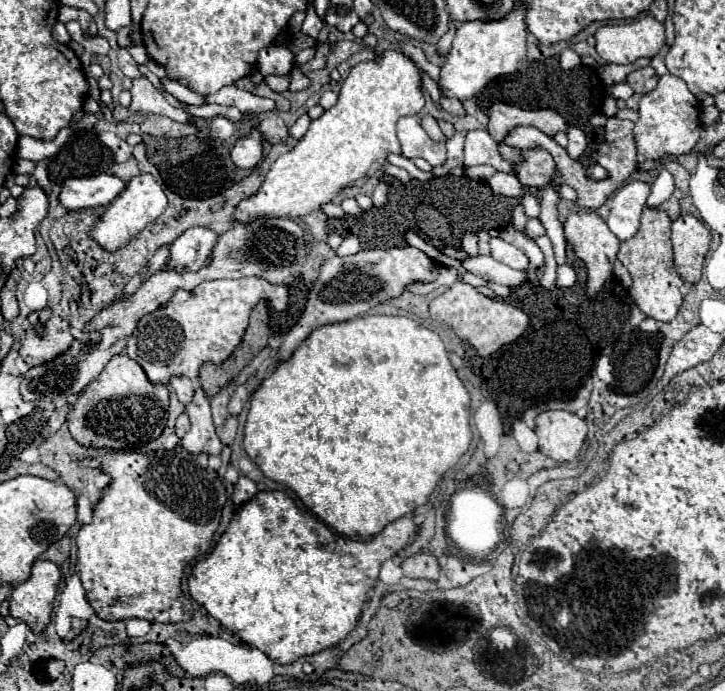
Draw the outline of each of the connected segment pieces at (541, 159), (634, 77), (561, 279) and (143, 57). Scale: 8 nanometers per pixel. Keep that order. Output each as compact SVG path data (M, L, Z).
M543 148L533 150L521 150L523 162L513 164L513 172L517 174L519 182L527 188L543 188L549 184L551 176L555 174L555 162L549 152Z
M645 66L645 68L639 68L639 70L633 70L625 84L629 84L633 88L633 92L639 92L639 94L645 94L645 92L651 92L655 86L657 86L657 72L653 66Z
M563 264L563 266L557 266L557 280L555 284L559 288L571 288L575 284L575 270L569 266L569 264Z
M133 44L127 47L127 50L139 65L146 64L150 60L144 46L137 46Z

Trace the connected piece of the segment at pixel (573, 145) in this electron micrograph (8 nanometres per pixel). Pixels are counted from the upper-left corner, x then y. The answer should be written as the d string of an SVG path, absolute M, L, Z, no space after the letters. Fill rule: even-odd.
M569 126L567 136L569 136L567 152L569 152L569 156L571 156L571 158L575 158L575 160L577 160L577 158L585 152L585 148L587 148L587 136L585 136L585 132L583 132L583 130L579 130L577 126Z

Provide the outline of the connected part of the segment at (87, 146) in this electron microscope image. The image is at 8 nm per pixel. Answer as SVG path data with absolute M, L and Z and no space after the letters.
M79 130L49 162L49 178L61 184L73 176L101 174L111 162L113 152L105 144L97 144L97 134L91 130Z

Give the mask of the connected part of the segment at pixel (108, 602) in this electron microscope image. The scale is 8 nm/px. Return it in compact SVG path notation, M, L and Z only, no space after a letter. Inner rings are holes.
M177 446L161 456L147 458L137 452L107 452L103 458L79 460L85 468L101 468L111 476L109 486L101 494L101 502L93 510L93 522L81 526L77 534L77 570L85 588L85 596L101 620L145 618L149 622L181 622L191 620L193 604L181 592L183 568L189 560L205 554L221 520L221 508L227 502L225 486L215 470L207 466L205 452L193 456Z

